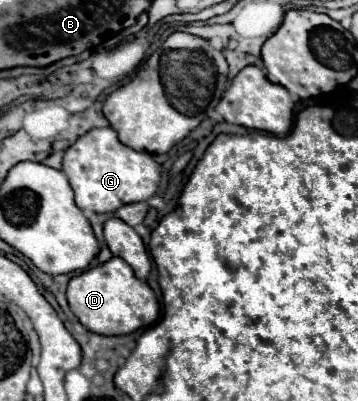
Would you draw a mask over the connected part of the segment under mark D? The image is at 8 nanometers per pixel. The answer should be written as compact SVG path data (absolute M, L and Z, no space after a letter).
M113 256L105 264L73 276L67 286L67 300L77 320L87 330L103 336L131 334L139 328L153 326L159 318L159 302L155 298L155 292L147 282L135 278L131 266L117 256Z

